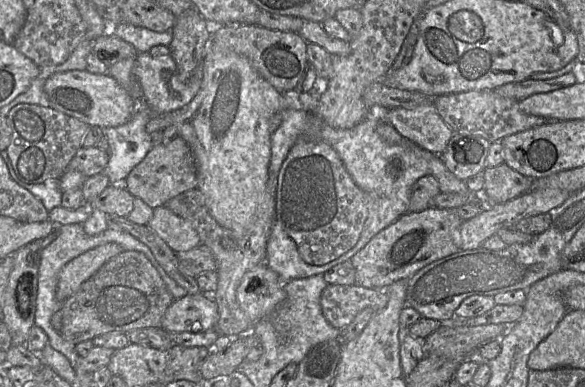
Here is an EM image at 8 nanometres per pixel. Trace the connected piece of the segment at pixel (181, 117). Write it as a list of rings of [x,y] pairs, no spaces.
[[[212,36],[203,57],[203,78],[195,97],[179,110],[154,114],[146,126],[155,144],[160,144],[162,131],[175,126],[192,149],[197,167],[197,188],[205,197],[213,218],[224,228],[243,231],[251,222],[267,189],[271,158],[270,118],[282,108],[282,93],[261,77],[247,58],[229,49],[212,49]]]

